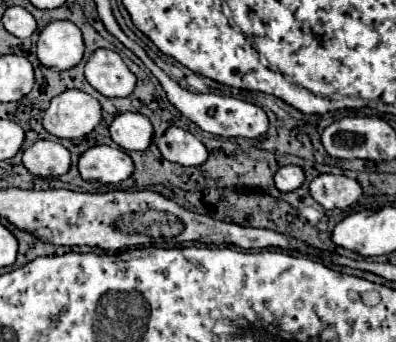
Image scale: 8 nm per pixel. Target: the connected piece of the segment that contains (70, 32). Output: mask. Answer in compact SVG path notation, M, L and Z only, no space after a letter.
M72 21L48 23L36 43L36 57L44 67L72 69L84 55L82 33Z

